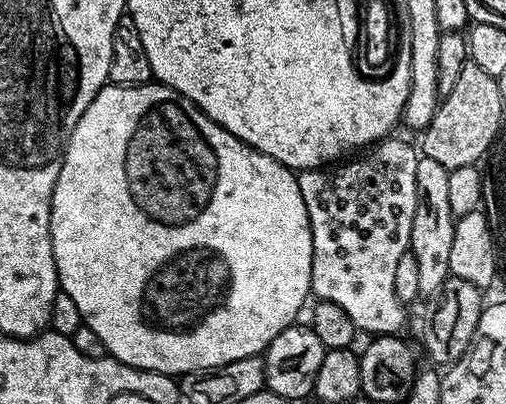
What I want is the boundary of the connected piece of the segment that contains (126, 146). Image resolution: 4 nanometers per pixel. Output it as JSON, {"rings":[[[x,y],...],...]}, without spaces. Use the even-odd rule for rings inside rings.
{"rings":[[[158,82],[128,88],[116,84],[104,86],[85,114],[81,114],[67,140],[53,190],[51,249],[61,291],[73,298],[77,310],[81,310],[83,323],[90,326],[101,342],[105,342],[108,353],[129,366],[167,372],[176,378],[182,377],[184,372],[220,368],[229,362],[237,362],[237,358],[266,352],[281,330],[292,327],[298,321],[295,319],[303,303],[307,296],[309,300],[312,295],[313,234],[296,173],[269,158],[269,154],[261,154],[253,146],[229,134],[229,130],[213,122],[213,118],[206,116],[189,98]]]}

